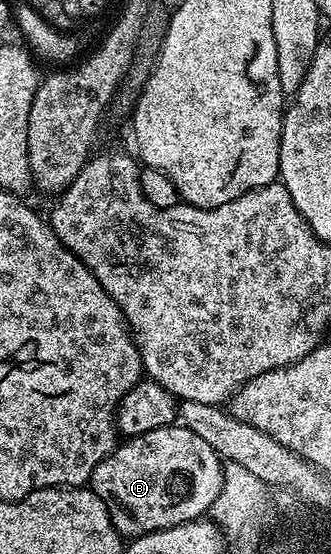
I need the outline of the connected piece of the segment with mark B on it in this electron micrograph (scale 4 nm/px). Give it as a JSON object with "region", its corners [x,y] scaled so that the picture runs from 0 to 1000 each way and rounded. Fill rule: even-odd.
{"region":[[[523,767],[378,791],[284,847],[272,884],[320,912],[353,960],[408,969],[619,931],[674,872],[677,845],[653,814],[598,782]]]}

